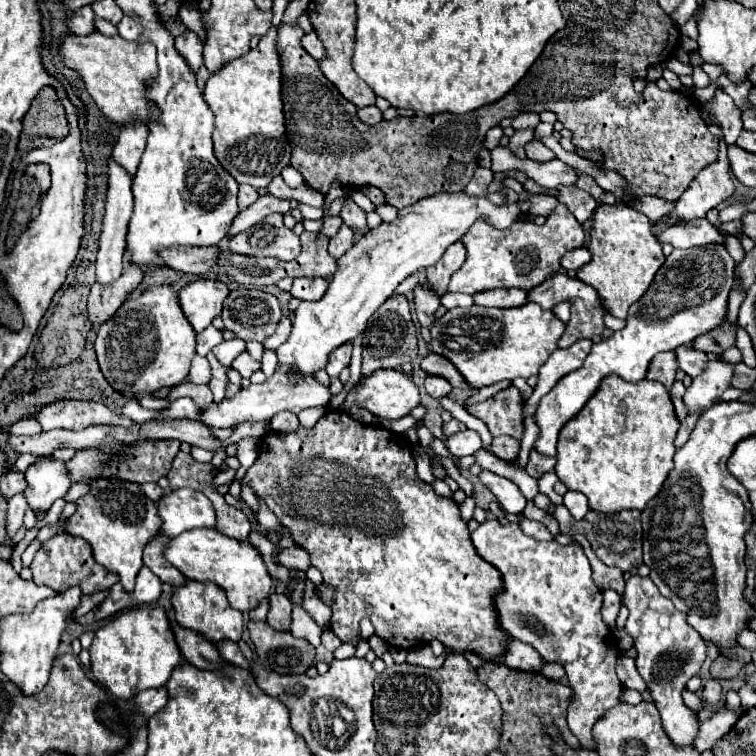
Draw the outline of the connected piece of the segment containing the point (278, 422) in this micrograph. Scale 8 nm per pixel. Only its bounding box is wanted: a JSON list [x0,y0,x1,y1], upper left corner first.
[270,413,298,433]

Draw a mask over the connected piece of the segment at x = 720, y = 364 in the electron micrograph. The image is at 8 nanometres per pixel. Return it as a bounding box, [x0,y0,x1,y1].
[676,347,742,449]

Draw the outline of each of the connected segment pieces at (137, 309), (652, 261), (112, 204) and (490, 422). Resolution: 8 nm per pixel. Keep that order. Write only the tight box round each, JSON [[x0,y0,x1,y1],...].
[[94,285,196,397],[576,201,664,319],[96,159,132,283],[466,387,524,439]]

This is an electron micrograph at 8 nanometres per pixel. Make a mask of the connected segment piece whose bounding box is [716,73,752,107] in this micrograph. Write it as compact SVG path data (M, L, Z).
M722 73L722 75L718 77L718 81L716 81L716 87L722 89L724 93L728 93L728 95L734 99L734 103L740 105L740 107L744 107L744 103L746 103L748 87L750 87L750 85L752 85L750 81L746 81L744 85L736 85L734 81L728 81L728 77L724 77L724 73Z

